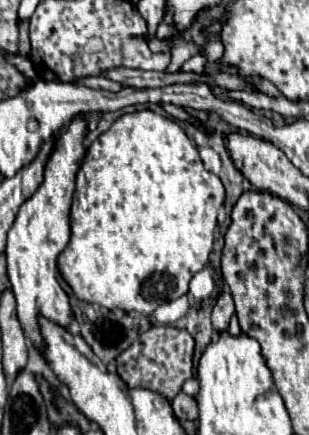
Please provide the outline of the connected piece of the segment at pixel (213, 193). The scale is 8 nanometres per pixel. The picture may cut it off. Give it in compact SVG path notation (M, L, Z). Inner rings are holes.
M135 111L135 113L125 113L119 117L105 133L97 137L97 141L89 147L89 151L83 157L83 163L77 173L75 181L75 195L73 195L73 205L71 205L71 241L59 255L59 271L67 285L73 289L73 293L87 303L97 303L105 309L121 309L125 313L141 313L141 315L151 315L159 305L173 301L189 291L189 281L191 277L201 271L209 263L209 253L213 249L213 239L215 239L215 227L217 227L217 215L219 209L223 207L225 201L225 189L223 183L217 175L205 169L197 145L183 133L183 129L169 117L163 117L153 111Z

